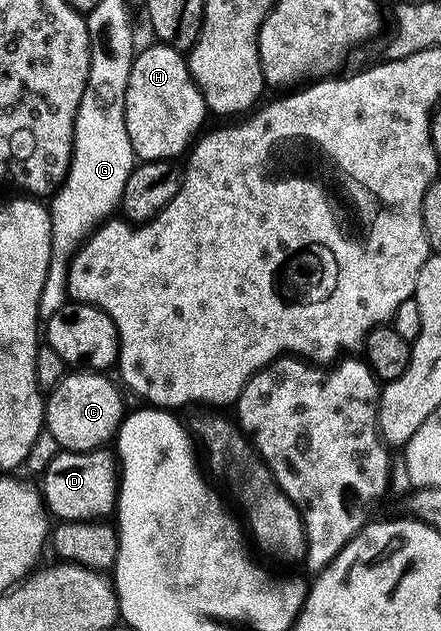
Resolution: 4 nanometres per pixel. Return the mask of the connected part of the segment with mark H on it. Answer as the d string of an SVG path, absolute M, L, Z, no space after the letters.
M154 42L151 48L144 47L134 57L131 80L128 82L126 100L126 126L132 148L141 163L175 161L191 149L197 136L203 131L202 126L210 111L204 102L202 91L190 73L187 57L161 42Z

